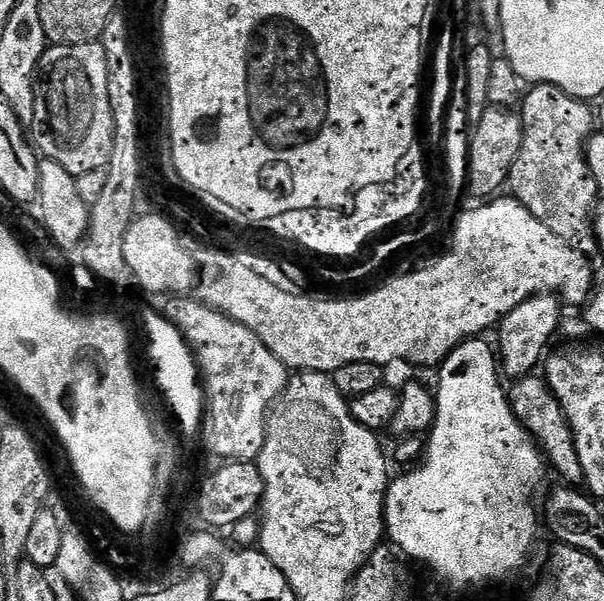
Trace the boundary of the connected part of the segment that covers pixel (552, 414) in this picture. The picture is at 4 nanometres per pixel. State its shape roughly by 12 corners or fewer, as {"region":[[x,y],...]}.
{"region":[[534,374],[508,385],[517,421],[548,467],[584,485],[575,434],[559,398]]}

